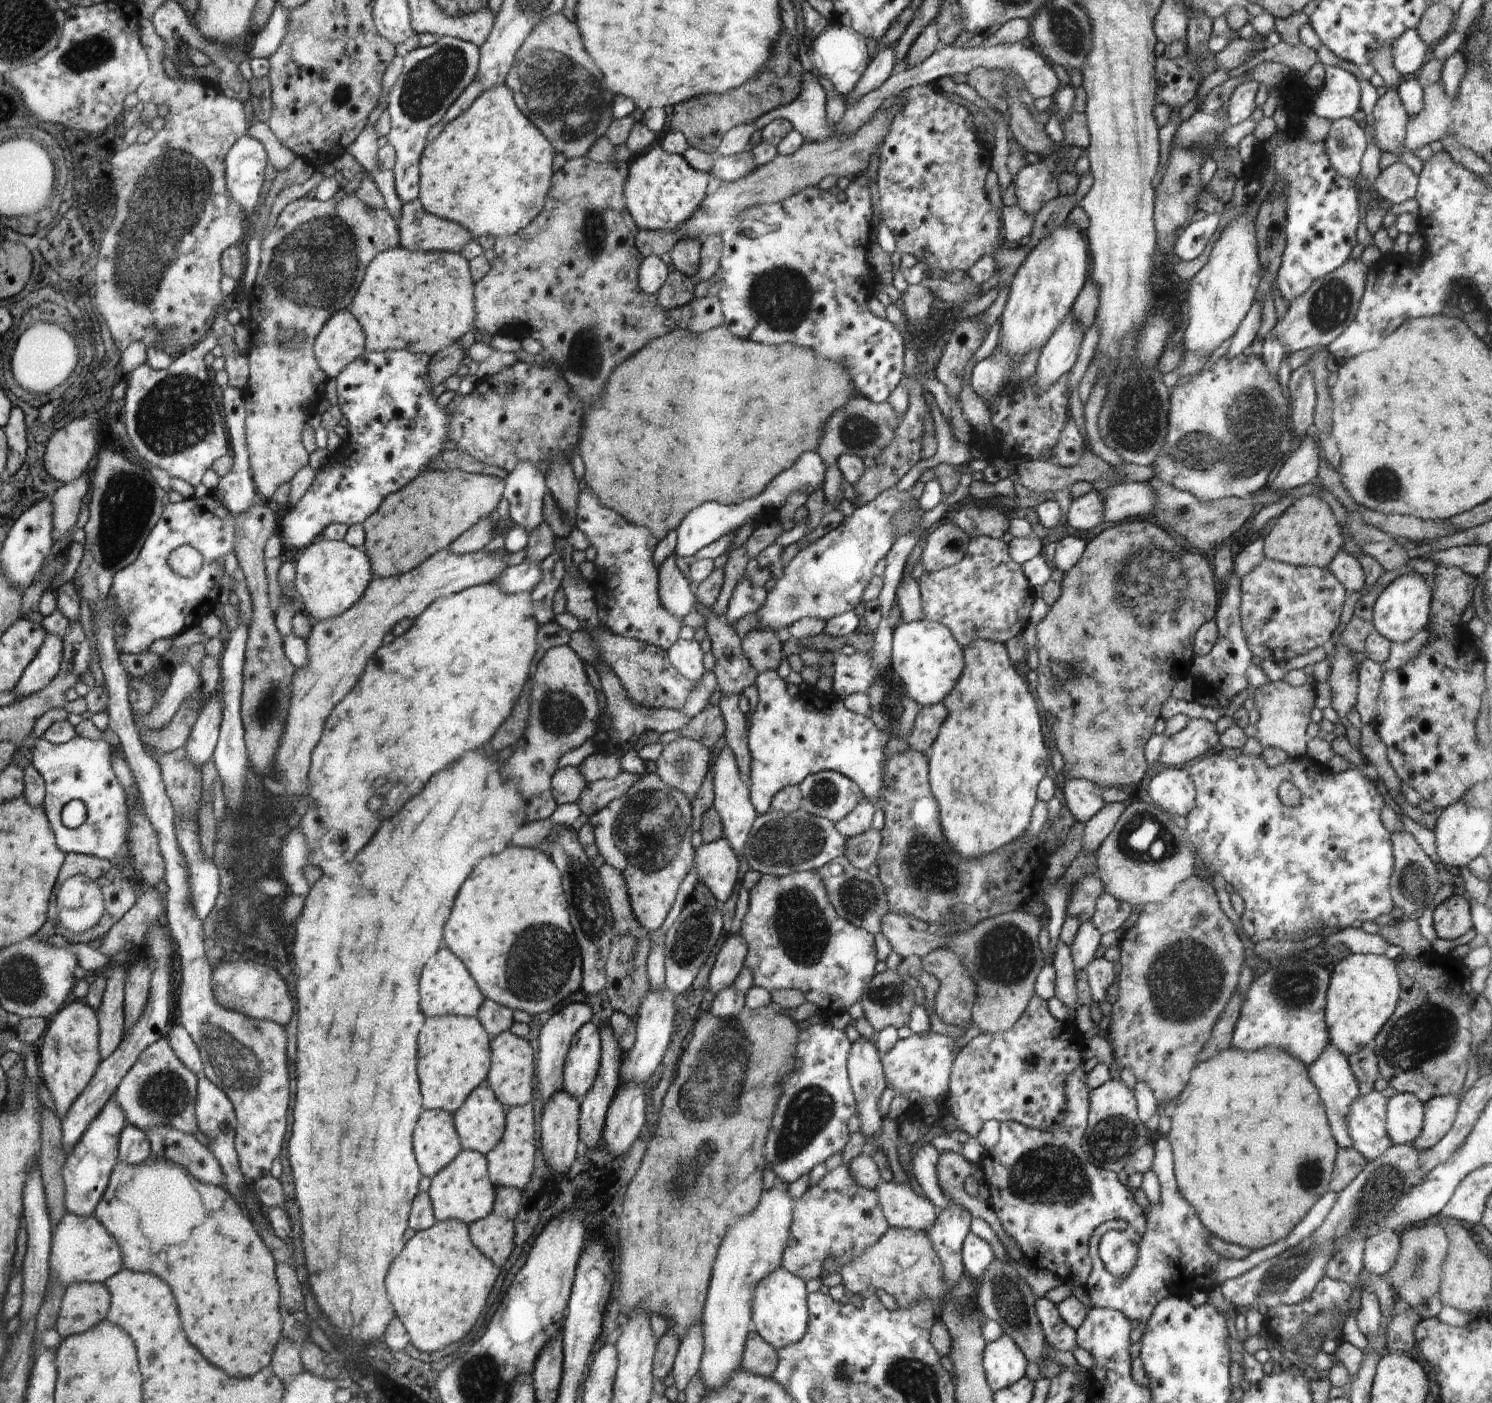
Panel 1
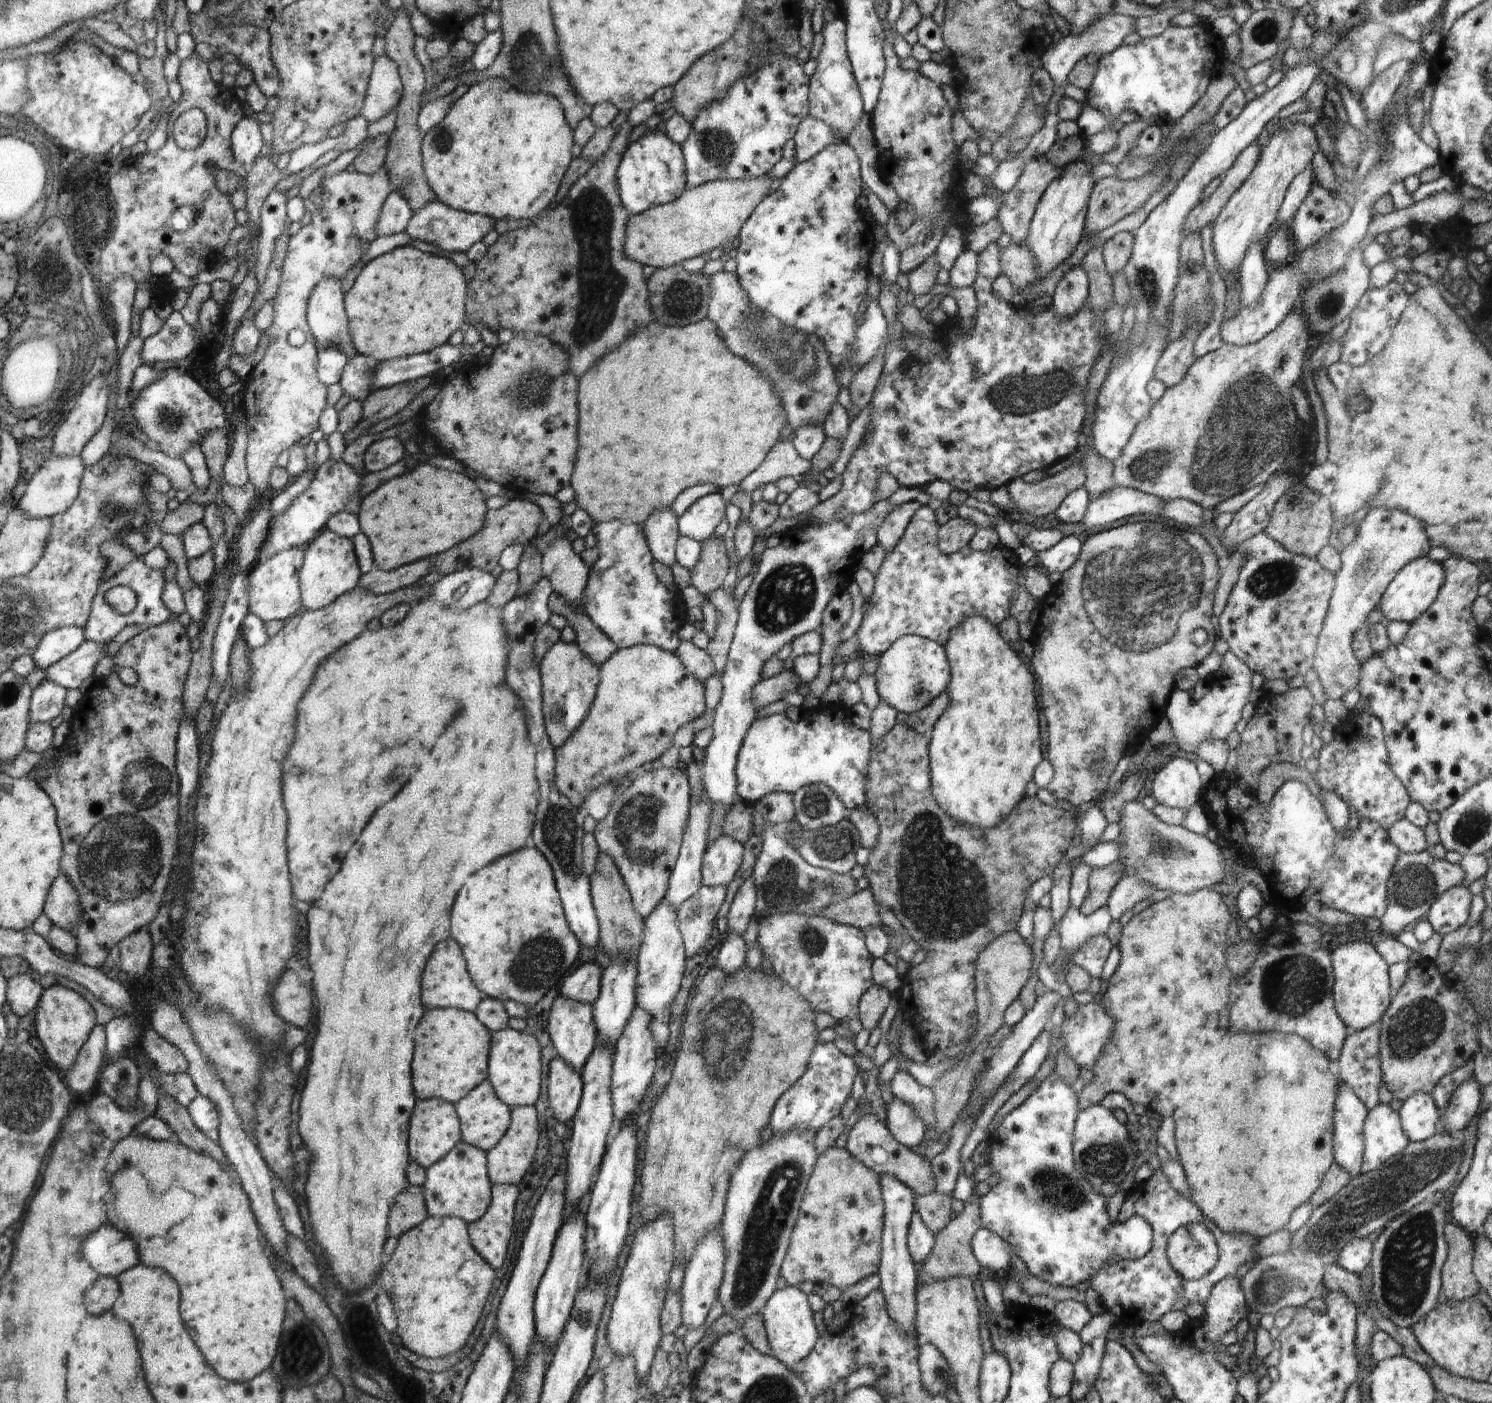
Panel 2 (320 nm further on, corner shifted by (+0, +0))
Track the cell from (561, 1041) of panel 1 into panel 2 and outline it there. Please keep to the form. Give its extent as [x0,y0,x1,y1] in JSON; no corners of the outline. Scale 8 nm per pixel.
[559,962,602,1005]

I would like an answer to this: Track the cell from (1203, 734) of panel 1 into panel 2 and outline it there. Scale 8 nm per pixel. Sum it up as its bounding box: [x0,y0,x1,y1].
[1166,650,1254,753]

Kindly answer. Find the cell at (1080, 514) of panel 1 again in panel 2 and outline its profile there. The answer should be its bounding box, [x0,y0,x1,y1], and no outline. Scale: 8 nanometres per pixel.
[1082,485,1160,530]

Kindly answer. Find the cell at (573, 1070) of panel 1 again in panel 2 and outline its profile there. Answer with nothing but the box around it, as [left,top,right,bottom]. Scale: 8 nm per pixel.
[548,995,598,1072]

